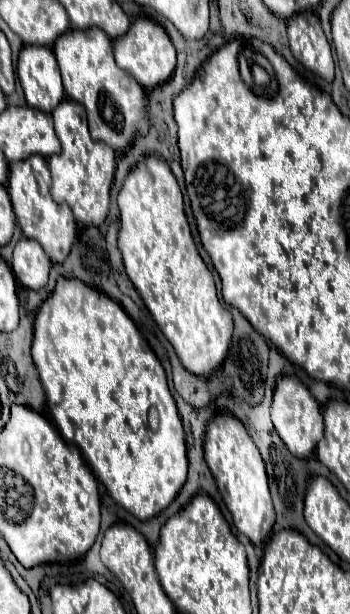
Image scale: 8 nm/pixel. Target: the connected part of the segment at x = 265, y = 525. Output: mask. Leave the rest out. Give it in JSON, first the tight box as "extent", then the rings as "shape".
{"extent":[204,414,274,546],"shape":[[[230,414],[214,416],[206,426],[204,438],[204,458],[214,474],[216,486],[224,498],[226,508],[232,514],[232,522],[254,546],[260,546],[270,536],[274,526],[274,506],[270,500],[266,470],[256,444],[250,440],[244,424],[234,420]]]}

